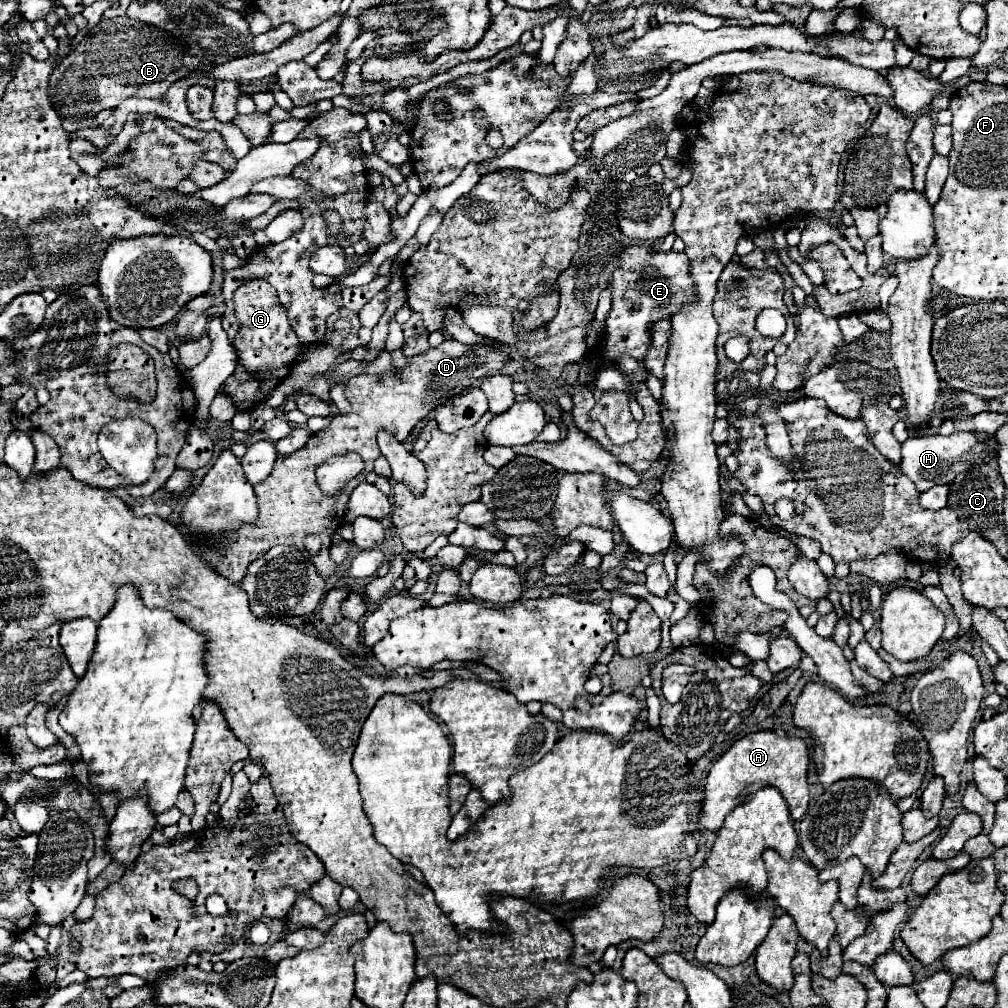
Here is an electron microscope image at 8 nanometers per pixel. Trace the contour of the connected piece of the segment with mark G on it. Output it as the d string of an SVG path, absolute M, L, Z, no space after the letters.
M251 279L243 283L235 295L235 317L239 321L239 331L233 341L237 351L237 369L235 373L223 383L221 393L231 395L239 409L253 409L261 399L265 399L277 383L289 373L295 359L299 357L299 341L289 325L287 309L281 305L275 289L263 279Z

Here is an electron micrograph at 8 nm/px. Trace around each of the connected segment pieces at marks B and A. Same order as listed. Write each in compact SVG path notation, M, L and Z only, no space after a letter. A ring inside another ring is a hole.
M101 19L81 43L53 69L49 97L63 119L91 119L99 111L119 105L127 97L161 99L171 83L185 77L189 69L211 67L211 61L191 57L169 33L153 25L129 19Z
M757 731L741 737L727 749L711 767L705 783L703 815L701 825L709 831L717 831L723 825L723 819L743 803L745 795L757 791L759 787L773 785L785 797L791 817L797 821L805 815L809 805L809 785L807 785L807 767L809 767L809 749L807 743L799 737L779 737L775 731Z

